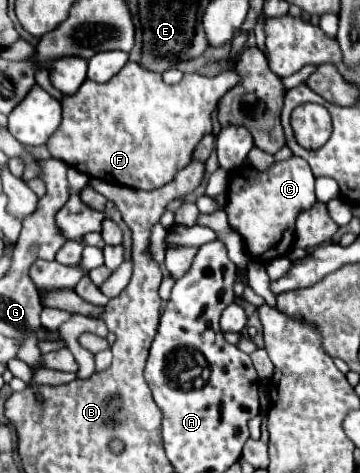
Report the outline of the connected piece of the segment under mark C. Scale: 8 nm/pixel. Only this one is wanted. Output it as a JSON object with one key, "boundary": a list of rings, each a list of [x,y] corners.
{"boundary":[[[292,156],[284,162],[274,162],[264,172],[252,168],[250,164],[244,164],[240,168],[234,168],[234,172],[228,172],[228,202],[224,206],[224,212],[228,214],[228,224],[242,236],[250,258],[254,258],[262,264],[268,264],[270,260],[288,254],[288,250],[294,244],[296,218],[306,208],[312,208],[314,202],[316,202],[314,174],[310,172],[310,166],[306,164],[306,160],[302,160],[298,156]]]}

